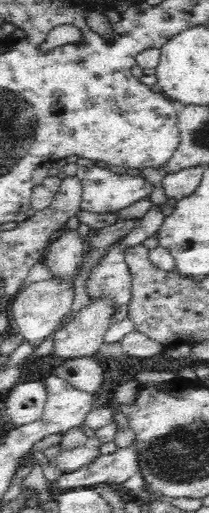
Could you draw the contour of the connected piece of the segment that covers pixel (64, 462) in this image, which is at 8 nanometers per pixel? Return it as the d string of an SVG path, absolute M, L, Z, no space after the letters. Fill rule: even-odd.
M94 435L86 441L84 448L66 449L60 446L58 455L48 459L48 464L56 466L61 472L72 472L88 463L92 464L98 456L102 455L100 448L105 445L106 443Z

